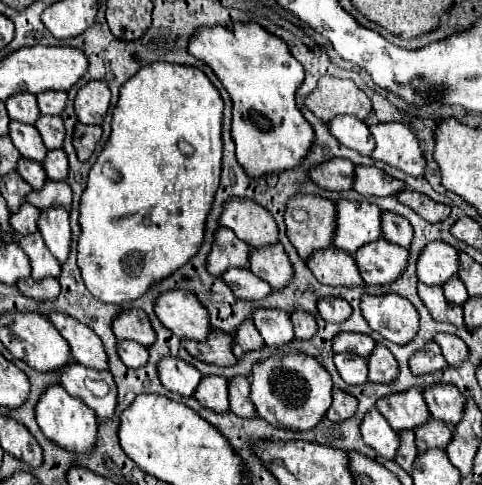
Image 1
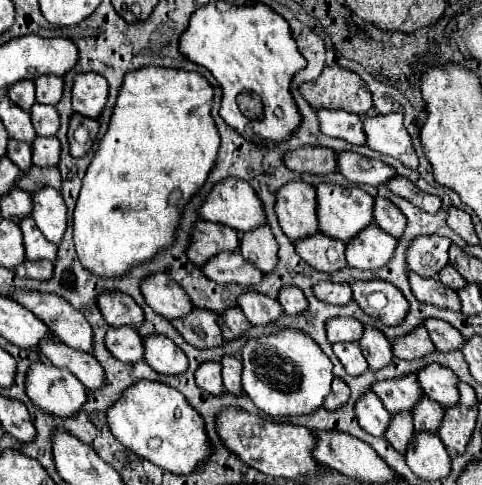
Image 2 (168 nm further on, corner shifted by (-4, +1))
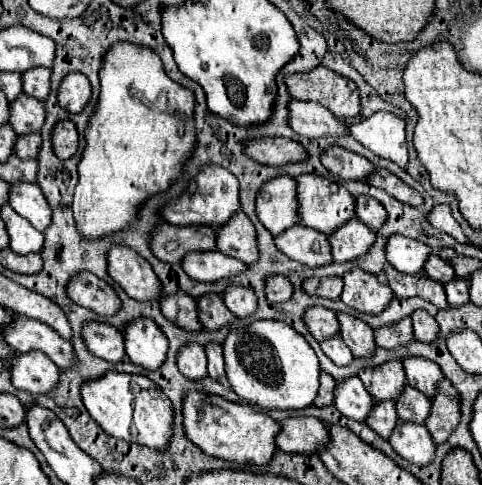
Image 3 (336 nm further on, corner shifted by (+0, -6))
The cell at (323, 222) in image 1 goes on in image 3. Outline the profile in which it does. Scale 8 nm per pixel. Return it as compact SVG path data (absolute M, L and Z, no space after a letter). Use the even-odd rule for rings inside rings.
M281 176L263 184L257 194L257 216L273 236L295 226L299 222L297 182L289 176Z

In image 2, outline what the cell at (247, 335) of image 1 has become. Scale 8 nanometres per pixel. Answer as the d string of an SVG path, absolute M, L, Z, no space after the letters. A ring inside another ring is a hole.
M233 307L233 309L227 309L225 313L221 313L219 315L219 325L221 325L223 337L227 341L231 341L235 337L241 337L251 327L249 321L245 321L245 315L241 313L239 307Z

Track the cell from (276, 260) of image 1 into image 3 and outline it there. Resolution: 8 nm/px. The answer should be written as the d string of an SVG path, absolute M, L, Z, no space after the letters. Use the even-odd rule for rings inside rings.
M237 212L237 216L233 216L233 224L225 224L225 228L221 228L217 234L217 250L247 266L259 260L257 232L245 212Z

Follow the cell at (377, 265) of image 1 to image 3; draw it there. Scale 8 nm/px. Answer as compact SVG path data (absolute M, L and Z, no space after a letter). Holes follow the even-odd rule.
M353 218L349 224L345 224L345 228L333 232L333 236L329 236L329 242L333 248L333 260L343 264L365 256L375 244L375 234L357 218Z

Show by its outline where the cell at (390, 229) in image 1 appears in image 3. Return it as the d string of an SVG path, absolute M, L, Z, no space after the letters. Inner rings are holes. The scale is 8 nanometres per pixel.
M359 196L357 198L357 218L363 224L367 224L373 232L377 232L381 228L381 224L385 224L387 212L385 212L383 204L373 200L371 196Z

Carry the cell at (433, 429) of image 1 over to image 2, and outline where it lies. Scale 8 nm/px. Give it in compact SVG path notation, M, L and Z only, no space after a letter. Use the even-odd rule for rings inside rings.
M425 395L413 407L411 413L413 413L413 425L415 425L417 433L421 433L421 431L435 433L443 419L443 407L437 405L437 401L429 401L429 397L425 397Z

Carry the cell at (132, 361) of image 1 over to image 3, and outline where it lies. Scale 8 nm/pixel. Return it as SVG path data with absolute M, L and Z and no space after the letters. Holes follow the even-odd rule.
M85 324L85 344L91 354L107 360L107 362L123 362L125 360L125 338L123 332L109 324Z

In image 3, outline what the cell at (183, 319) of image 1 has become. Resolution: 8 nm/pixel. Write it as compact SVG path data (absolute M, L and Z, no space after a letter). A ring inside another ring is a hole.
M113 246L107 254L109 276L133 298L139 302L159 300L163 294L161 280L153 272L151 264L137 256L127 246Z

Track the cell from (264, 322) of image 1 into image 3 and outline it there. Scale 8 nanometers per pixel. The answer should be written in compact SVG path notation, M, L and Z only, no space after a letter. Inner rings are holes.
M229 286L223 294L225 306L237 316L237 318L249 318L257 310L257 296L249 288L241 286Z

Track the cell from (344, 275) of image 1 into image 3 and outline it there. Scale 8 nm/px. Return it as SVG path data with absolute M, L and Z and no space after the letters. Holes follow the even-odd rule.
M297 224L297 228L289 228L285 236L275 236L275 244L285 256L309 268L317 268L333 262L327 236L313 228L305 228L301 224Z

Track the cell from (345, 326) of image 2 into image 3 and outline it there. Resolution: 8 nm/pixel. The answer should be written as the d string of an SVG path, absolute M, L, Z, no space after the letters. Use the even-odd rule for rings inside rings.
M309 308L309 312L303 316L303 320L317 342L323 342L323 340L329 340L329 338L335 338L341 334L337 316L331 310Z

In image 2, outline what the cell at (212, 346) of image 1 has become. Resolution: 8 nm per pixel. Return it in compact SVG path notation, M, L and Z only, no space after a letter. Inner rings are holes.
M193 307L193 313L189 313L185 321L171 321L171 323L183 335L183 339L197 349L217 347L223 343L221 329L217 325L217 313L209 309Z

